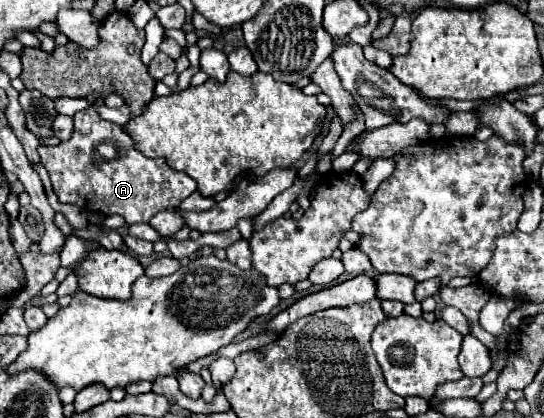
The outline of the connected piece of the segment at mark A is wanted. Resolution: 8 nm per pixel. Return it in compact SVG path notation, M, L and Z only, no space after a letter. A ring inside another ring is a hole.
M95 107L73 117L75 129L71 139L59 145L40 145L37 152L49 175L59 203L71 203L87 213L121 215L127 225L149 223L149 219L163 211L175 209L195 189L195 179L171 169L163 159L149 159L135 149L133 139L125 131L97 115ZM101 143L115 143L121 151L115 159L103 159L97 153Z

